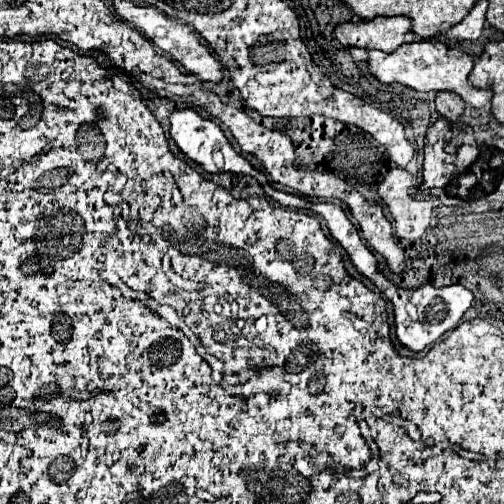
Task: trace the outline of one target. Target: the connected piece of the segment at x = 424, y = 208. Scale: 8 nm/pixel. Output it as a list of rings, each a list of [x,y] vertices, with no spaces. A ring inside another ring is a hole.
[[[390,169],[384,181],[378,185],[378,195],[390,207],[396,235],[416,241],[422,237],[432,219],[432,201],[418,201],[410,195],[412,175],[402,169]]]

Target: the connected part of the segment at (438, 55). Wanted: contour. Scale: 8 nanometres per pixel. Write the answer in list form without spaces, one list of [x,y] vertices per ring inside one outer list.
[[[414,41],[414,43],[402,43],[396,51],[392,53],[384,53],[384,51],[370,51],[370,59],[368,59],[368,65],[370,65],[370,73],[380,79],[382,83],[402,83],[406,87],[412,87],[416,91],[454,91],[458,93],[464,103],[480,109],[482,103],[490,103],[492,99],[492,91],[490,89],[476,89],[470,81],[468,81],[468,75],[472,71],[472,57],[462,53],[462,51],[450,51],[444,43],[440,41]]]

